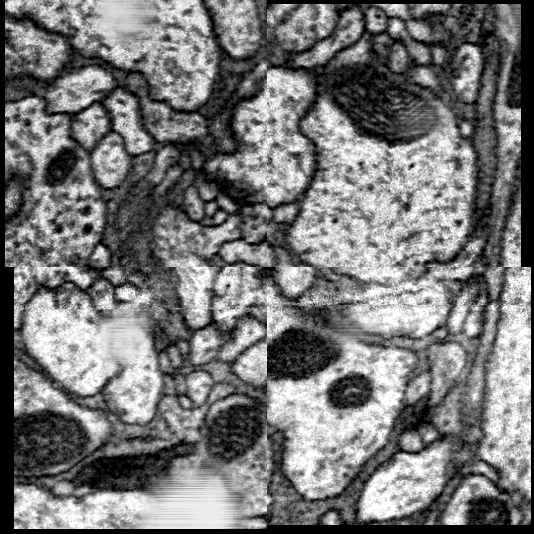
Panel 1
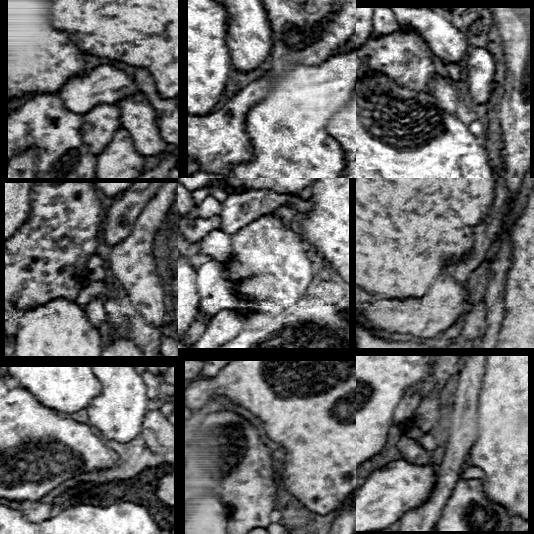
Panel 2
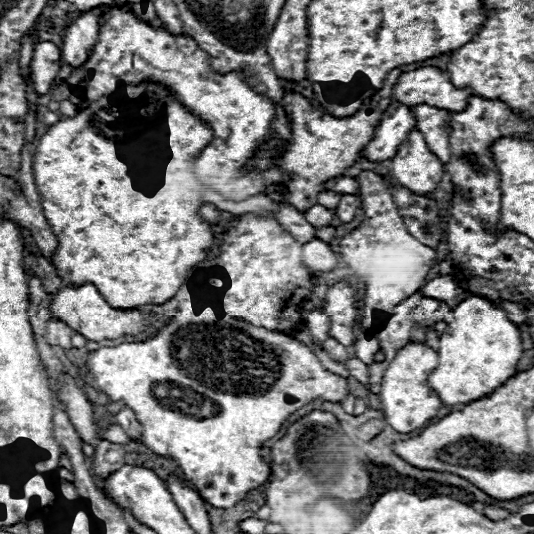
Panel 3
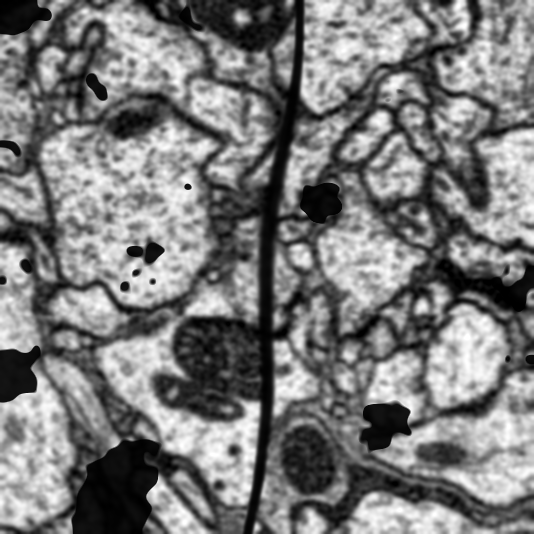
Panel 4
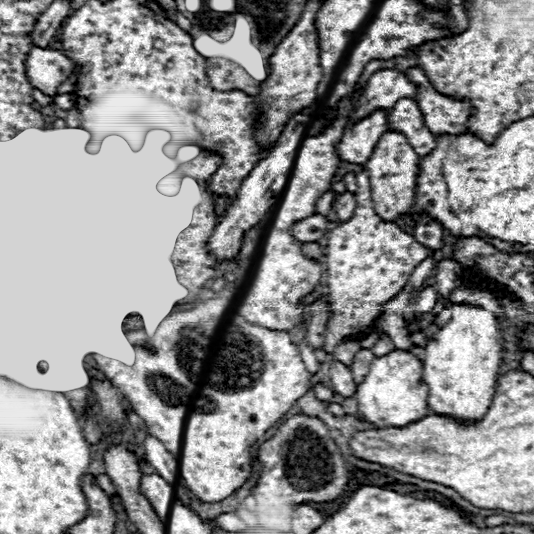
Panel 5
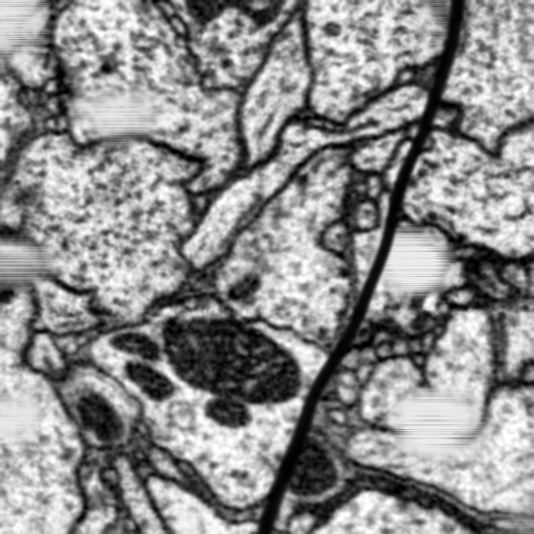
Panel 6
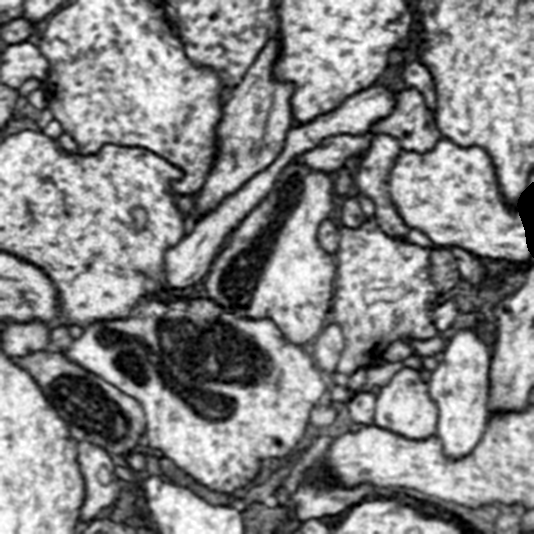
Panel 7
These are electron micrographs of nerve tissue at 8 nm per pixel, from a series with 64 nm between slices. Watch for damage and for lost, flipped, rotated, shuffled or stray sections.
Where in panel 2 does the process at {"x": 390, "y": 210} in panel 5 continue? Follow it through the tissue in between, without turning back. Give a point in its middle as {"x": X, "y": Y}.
{"x": 116, "y": 168}

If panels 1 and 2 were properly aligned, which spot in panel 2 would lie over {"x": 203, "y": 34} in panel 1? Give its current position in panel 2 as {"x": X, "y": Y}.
{"x": 209, "y": 34}

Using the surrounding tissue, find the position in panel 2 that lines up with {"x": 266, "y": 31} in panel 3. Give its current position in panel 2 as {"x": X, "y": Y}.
{"x": 277, "y": 31}

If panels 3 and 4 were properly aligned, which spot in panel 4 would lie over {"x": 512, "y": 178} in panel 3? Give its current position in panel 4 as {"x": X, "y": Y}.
{"x": 506, "y": 178}

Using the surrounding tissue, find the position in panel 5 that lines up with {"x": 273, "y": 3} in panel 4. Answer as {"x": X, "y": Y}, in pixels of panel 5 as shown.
{"x": 275, "y": 7}

